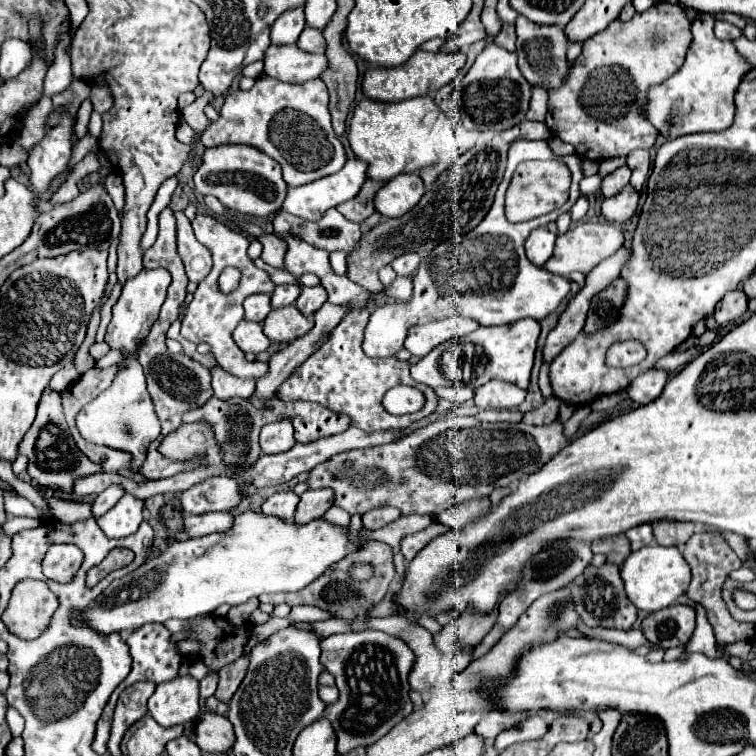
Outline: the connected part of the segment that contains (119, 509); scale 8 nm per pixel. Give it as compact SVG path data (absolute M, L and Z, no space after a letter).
M127 493L117 501L117 505L111 511L107 511L101 519L97 519L103 533L113 539L121 539L135 533L141 521L143 521L143 501Z

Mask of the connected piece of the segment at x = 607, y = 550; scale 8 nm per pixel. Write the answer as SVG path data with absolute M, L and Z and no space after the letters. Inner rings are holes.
M619 533L619 537L603 537L603 541L591 541L591 551L593 553L605 553L609 557L609 561L621 565L625 561L625 557L631 553L629 541L623 533Z

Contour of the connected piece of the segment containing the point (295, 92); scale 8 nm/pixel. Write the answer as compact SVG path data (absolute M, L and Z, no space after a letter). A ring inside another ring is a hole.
M261 75L249 91L237 89L225 97L219 119L201 133L201 143L205 147L227 143L257 147L281 165L283 179L289 187L299 187L337 173L347 161L345 149L331 127L327 103L327 87L321 79L305 81L303 85L287 85L285 81Z

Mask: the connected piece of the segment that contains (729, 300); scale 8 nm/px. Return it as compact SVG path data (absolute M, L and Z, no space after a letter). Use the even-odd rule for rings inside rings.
M735 289L731 293L727 293L727 297L723 297L723 301L719 301L719 305L715 307L715 315L713 319L719 325L725 325L729 321L739 319L745 311L747 311L747 295L741 289Z

